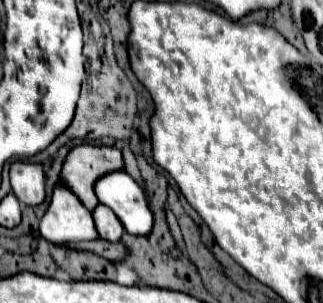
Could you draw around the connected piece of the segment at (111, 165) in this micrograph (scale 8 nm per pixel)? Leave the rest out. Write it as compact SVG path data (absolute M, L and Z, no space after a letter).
M80 144L74 146L64 160L60 184L70 188L88 210L94 210L98 206L94 182L112 170L122 170L122 166L122 154L116 146Z

